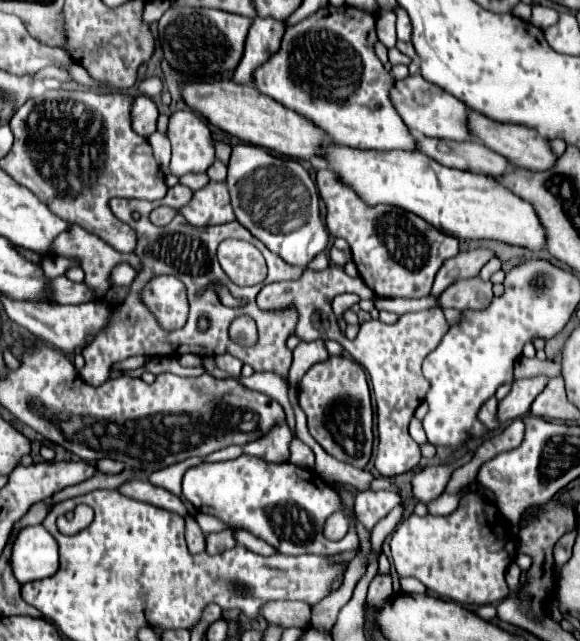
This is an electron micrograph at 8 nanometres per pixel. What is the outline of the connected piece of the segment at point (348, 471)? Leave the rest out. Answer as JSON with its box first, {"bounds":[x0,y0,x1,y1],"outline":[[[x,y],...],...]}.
{"bounds":[294,404,372,492],"outline":[[[294,404],[294,412],[296,412],[296,436],[304,444],[308,444],[312,448],[312,452],[316,454],[316,464],[314,464],[316,474],[322,476],[326,482],[346,482],[346,484],[356,486],[360,492],[368,490],[368,484],[372,482],[372,474],[368,470],[354,468],[346,462],[340,462],[340,460],[332,458],[330,454],[326,454],[322,450],[322,446],[310,436],[308,428],[306,428],[306,416],[298,408],[298,404]]]}

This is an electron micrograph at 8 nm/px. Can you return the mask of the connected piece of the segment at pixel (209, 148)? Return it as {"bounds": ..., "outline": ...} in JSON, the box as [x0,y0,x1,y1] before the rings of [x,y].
{"bounds":[168,110,214,176],"outline":[[[192,110],[174,112],[168,124],[172,142],[170,172],[174,176],[206,172],[214,160],[214,146],[208,126]]]}

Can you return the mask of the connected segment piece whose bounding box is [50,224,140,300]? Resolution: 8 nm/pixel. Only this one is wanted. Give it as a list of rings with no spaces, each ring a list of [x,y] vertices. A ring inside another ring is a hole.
[[[72,226],[68,228],[68,232],[64,232],[62,236],[56,236],[56,244],[52,244],[52,252],[50,256],[64,256],[64,258],[72,258],[80,264],[80,268],[84,270],[86,278],[84,282],[88,284],[88,288],[96,294],[96,298],[104,300],[106,298],[106,292],[110,290],[110,282],[108,282],[108,276],[110,276],[110,270],[120,264],[120,262],[128,262],[128,264],[134,264],[134,268],[138,270],[140,268],[140,262],[134,254],[122,254],[122,252],[116,252],[112,246],[108,246],[104,240],[100,240],[98,236],[90,234],[88,230],[84,230],[82,226]]]

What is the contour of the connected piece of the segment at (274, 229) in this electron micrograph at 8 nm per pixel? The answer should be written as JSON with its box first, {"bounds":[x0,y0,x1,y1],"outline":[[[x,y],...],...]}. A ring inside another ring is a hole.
{"bounds":[228,142,328,268],"outline":[[[240,142],[232,148],[228,190],[236,220],[288,264],[306,268],[306,264],[326,248],[328,232],[320,218],[316,184],[296,160],[278,158],[260,146]],[[284,230],[290,232],[284,234]]]}

